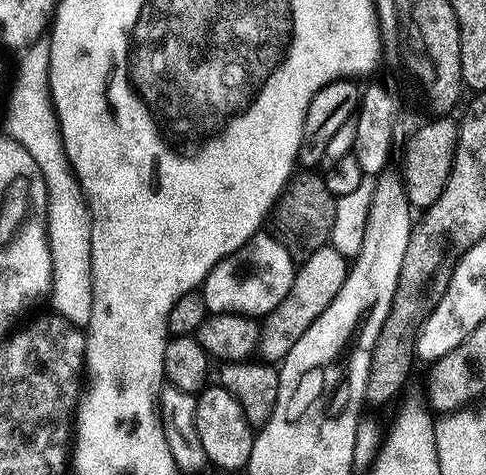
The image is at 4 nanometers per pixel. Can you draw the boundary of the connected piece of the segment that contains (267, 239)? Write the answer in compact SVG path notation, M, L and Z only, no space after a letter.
M261 231L241 249L221 259L206 275L202 292L208 312L263 319L278 307L278 303L282 303L282 299L286 299L286 291L290 291L296 270L286 247L282 247L275 236Z

